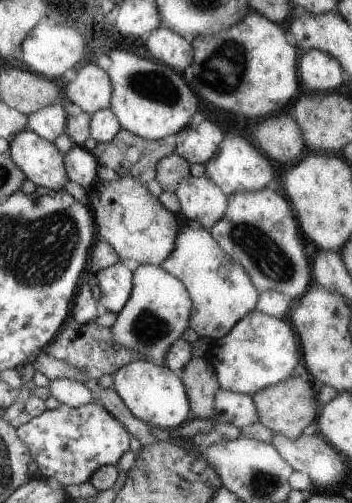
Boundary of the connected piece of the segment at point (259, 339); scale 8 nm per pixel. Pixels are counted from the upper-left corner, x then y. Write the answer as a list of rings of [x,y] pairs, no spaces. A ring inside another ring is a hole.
[[[254,309],[239,319],[226,336],[210,340],[204,357],[214,367],[220,387],[252,396],[257,390],[302,371],[298,345],[292,328],[284,320]]]

